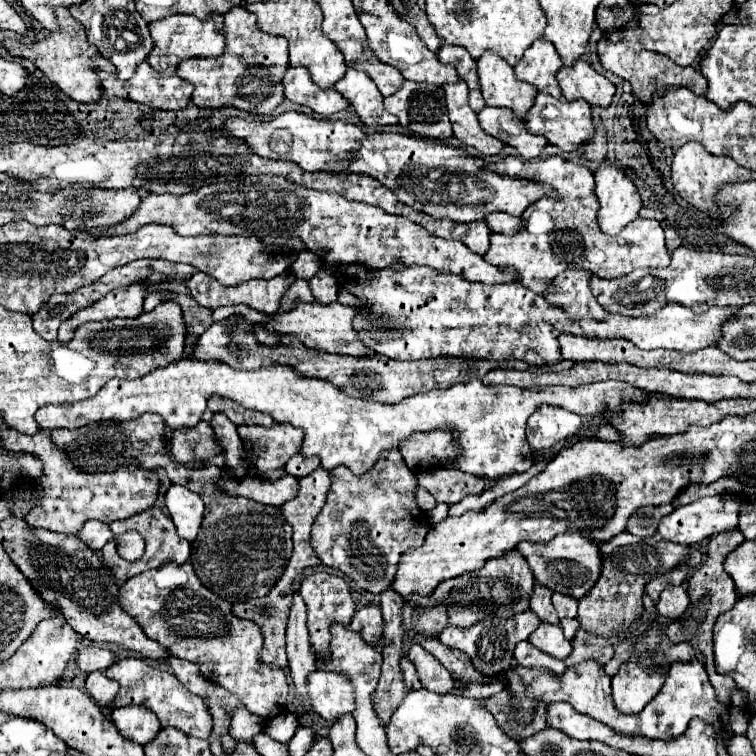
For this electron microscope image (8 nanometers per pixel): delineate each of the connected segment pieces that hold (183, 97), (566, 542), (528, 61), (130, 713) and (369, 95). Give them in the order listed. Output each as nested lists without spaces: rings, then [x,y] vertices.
[[[141,62],[129,80],[113,78],[113,74],[101,70],[97,70],[97,76],[107,94],[129,98],[133,102],[143,102],[151,108],[161,110],[185,108],[193,92],[187,80],[181,80],[177,74],[161,76],[147,62]]]
[[[561,534],[549,542],[521,542],[515,550],[527,560],[535,580],[549,588],[551,592],[561,592],[565,596],[583,598],[591,584],[599,578],[599,548],[593,540],[583,538],[579,534]]]
[[[541,38],[531,44],[531,48],[525,52],[523,60],[515,66],[515,76],[523,82],[533,84],[537,90],[547,92],[555,98],[561,96],[561,88],[557,84],[555,72],[563,66],[559,54],[555,52],[555,46]]]
[[[143,706],[115,708],[111,718],[123,738],[133,740],[141,746],[151,742],[161,732],[161,724],[159,724],[157,716]]]
[[[347,68],[345,76],[335,84],[335,90],[341,92],[355,112],[361,116],[363,124],[397,124],[397,118],[383,108],[383,96],[375,88],[375,82],[367,76],[367,72],[359,72],[355,68]]]

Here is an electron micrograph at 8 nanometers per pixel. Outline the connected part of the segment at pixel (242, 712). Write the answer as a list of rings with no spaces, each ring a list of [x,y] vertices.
[[[241,702],[239,706],[233,710],[231,716],[231,726],[229,726],[229,734],[233,740],[239,742],[253,742],[253,738],[263,732],[265,728],[265,720],[261,716],[251,714]]]

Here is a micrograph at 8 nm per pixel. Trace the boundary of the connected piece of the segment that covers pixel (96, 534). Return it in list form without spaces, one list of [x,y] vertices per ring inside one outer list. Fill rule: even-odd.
[[[89,520],[81,532],[79,532],[81,540],[91,548],[91,550],[99,550],[107,544],[107,540],[111,540],[111,530],[105,522],[97,522],[97,520]]]

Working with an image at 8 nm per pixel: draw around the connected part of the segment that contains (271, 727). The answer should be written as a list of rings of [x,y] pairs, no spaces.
[[[285,712],[285,714],[277,714],[275,718],[271,718],[267,722],[265,732],[271,732],[271,736],[275,736],[275,740],[289,742],[293,738],[297,726],[299,726],[297,716],[293,712]]]

